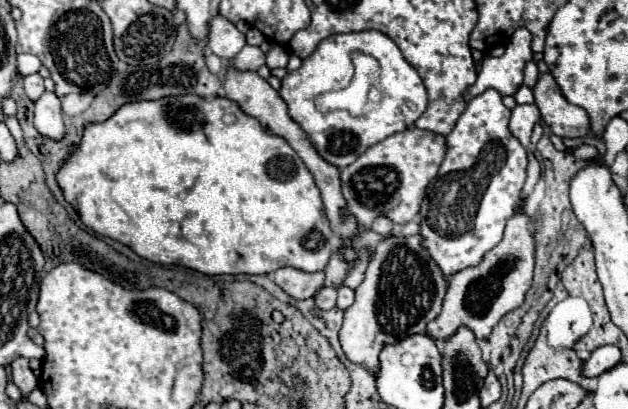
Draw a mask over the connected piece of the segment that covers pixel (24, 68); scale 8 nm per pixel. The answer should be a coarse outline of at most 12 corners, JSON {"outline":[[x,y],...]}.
{"outline":[[34,54],[18,56],[22,76],[38,72],[40,60]]}

